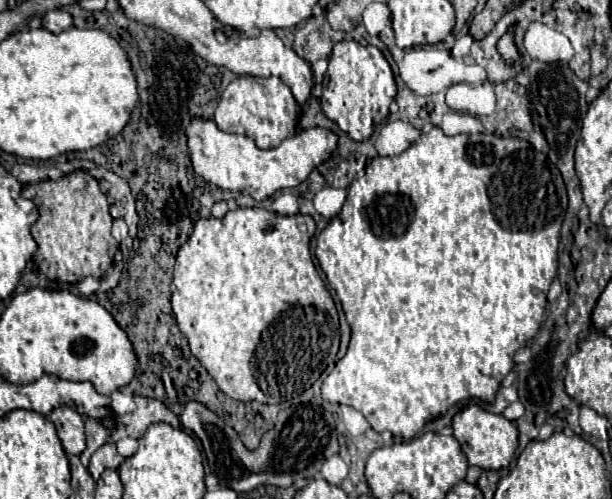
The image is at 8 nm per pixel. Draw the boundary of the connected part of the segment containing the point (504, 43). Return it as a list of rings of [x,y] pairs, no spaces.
[[[511,26],[501,38],[499,38],[499,44],[497,44],[497,52],[503,56],[503,62],[507,66],[511,64],[517,64],[521,60],[521,52],[515,44],[515,26]]]

